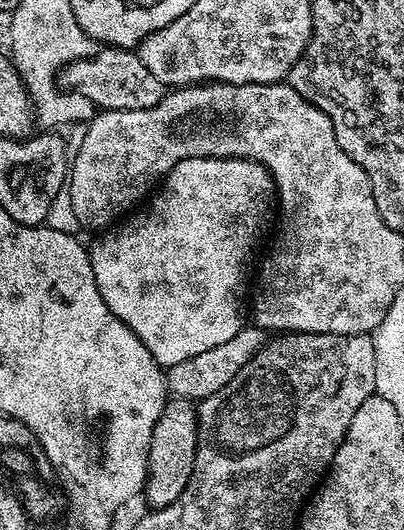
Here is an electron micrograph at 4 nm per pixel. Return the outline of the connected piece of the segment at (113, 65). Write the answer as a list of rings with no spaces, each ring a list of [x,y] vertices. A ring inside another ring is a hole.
[[[103,47],[88,60],[75,61],[64,67],[58,75],[57,84],[64,91],[74,91],[95,104],[96,110],[141,111],[161,103],[165,86],[141,63],[138,52],[129,49]]]

